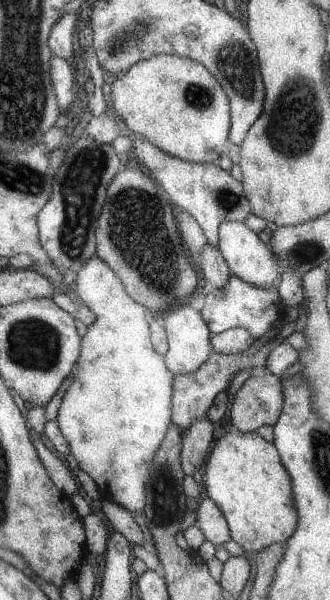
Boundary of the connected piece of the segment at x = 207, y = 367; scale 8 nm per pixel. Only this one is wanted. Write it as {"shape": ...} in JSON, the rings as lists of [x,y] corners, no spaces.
{"shape":[[[274,341],[263,343],[260,349],[244,350],[242,353],[230,353],[230,355],[220,355],[210,350],[206,356],[206,361],[194,371],[172,376],[172,399],[171,399],[171,423],[180,429],[180,433],[186,433],[192,421],[200,421],[206,418],[206,411],[212,405],[212,399],[216,393],[225,391],[228,381],[230,381],[238,371],[251,369],[253,372],[262,372],[265,365],[268,351],[272,349]]]}

